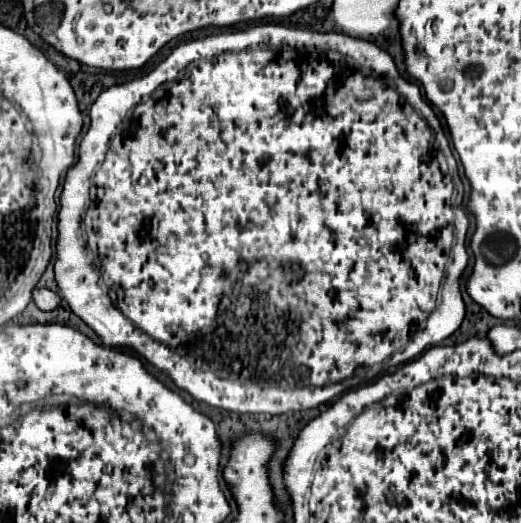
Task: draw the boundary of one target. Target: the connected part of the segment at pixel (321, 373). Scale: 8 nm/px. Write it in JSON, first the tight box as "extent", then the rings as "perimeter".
{"extent":[54,23,469,414],"perimeter":[[[259,23],[259,24],[256,24],[256,25],[254,25],[254,26],[251,26],[251,27],[248,27],[248,28],[246,28],[246,29],[243,29],[243,30],[242,30],[242,32],[222,32],[222,34],[216,34],[216,36],[208,36],[208,38],[200,38],[200,40],[192,40],[192,42],[186,42],[186,44],[180,44],[180,46],[178,46],[178,48],[174,48],[174,50],[172,50],[172,54],[170,54],[170,56],[168,56],[168,58],[166,58],[166,60],[164,60],[164,62],[160,62],[160,64],[158,64],[158,66],[156,66],[156,68],[154,68],[154,70],[152,70],[152,72],[150,72],[150,74],[146,74],[146,76],[142,76],[142,78],[138,78],[138,80],[132,80],[132,82],[128,82],[128,84],[118,84],[118,86],[114,86],[114,88],[108,88],[108,90],[104,90],[104,92],[102,92],[102,94],[100,94],[100,98],[98,98],[98,100],[96,100],[96,102],[94,102],[94,104],[92,104],[92,108],[90,108],[90,114],[92,114],[92,126],[90,126],[90,134],[86,134],[86,136],[84,136],[84,140],[82,140],[82,142],[80,142],[80,160],[78,160],[78,164],[74,164],[74,166],[72,166],[72,168],[70,168],[70,170],[68,170],[68,176],[66,176],[66,182],[64,182],[64,190],[62,190],[62,196],[60,196],[60,210],[58,210],[58,242],[56,242],[56,264],[54,264],[54,270],[56,270],[56,282],[58,282],[58,288],[60,288],[60,292],[62,292],[62,298],[64,298],[64,300],[66,300],[66,302],[68,302],[68,304],[70,304],[70,308],[72,308],[72,312],[74,312],[74,314],[76,314],[76,316],[80,316],[80,318],[82,318],[82,320],[84,320],[84,322],[86,322],[86,324],[88,324],[88,326],[90,326],[90,328],[92,328],[92,330],[94,330],[94,332],[96,332],[96,334],[98,334],[98,336],[100,336],[100,340],[102,340],[102,342],[104,342],[104,344],[106,344],[106,346],[118,346],[118,348],[130,348],[130,350],[134,350],[134,352],[136,352],[136,354],[140,354],[140,356],[142,356],[142,358],[146,358],[146,360],[148,360],[148,362],[150,362],[150,364],[152,364],[152,366],[154,366],[154,368],[156,368],[156,370],[160,370],[160,372],[164,372],[164,374],[166,374],[166,376],[168,376],[168,378],[170,378],[170,380],[172,380],[172,382],[174,382],[174,384],[176,384],[176,386],[178,386],[178,388],[180,388],[180,390],[184,390],[184,392],[188,392],[188,394],[190,394],[190,396],[192,396],[192,398],[194,398],[194,400],[198,400],[198,402],[206,402],[206,404],[210,404],[210,406],[214,406],[214,408],[220,408],[220,410],[226,410],[226,412],[238,412],[238,414],[288,414],[288,412],[298,412],[298,410],[310,410],[310,408],[316,408],[316,406],[320,406],[320,404],[326,404],[326,402],[328,402],[328,400],[332,400],[332,398],[336,398],[336,396],[340,396],[340,394],[342,394],[342,392],[344,392],[344,390],[348,390],[348,388],[354,388],[354,386],[358,386],[358,384],[362,384],[362,382],[366,382],[366,380],[370,380],[370,378],[368,378],[368,374],[378,374],[378,372],[380,372],[380,370],[386,370],[386,366],[384,366],[384,364],[386,364],[386,362],[387,362],[387,363],[388,363],[388,367],[398,367],[398,366],[400,366],[400,364],[404,364],[404,363],[406,363],[406,362],[408,362],[408,361],[410,361],[410,360],[412,360],[412,359],[413,359],[413,358],[416,358],[416,356],[420,356],[420,354],[422,354],[422,352],[424,352],[424,350],[426,350],[426,348],[430,348],[430,346],[436,346],[436,344],[440,344],[440,342],[442,342],[442,340],[444,340],[444,338],[448,338],[448,336],[450,336],[450,334],[452,334],[452,332],[454,332],[454,330],[458,330],[458,326],[460,326],[460,324],[462,324],[462,320],[464,320],[464,314],[466,314],[466,312],[464,312],[464,302],[462,302],[462,294],[460,294],[460,286],[458,286],[458,284],[460,284],[460,276],[462,276],[462,272],[464,272],[464,268],[466,268],[466,264],[468,264],[468,252],[466,252],[466,248],[467,248],[467,247],[466,247],[466,231],[467,231],[467,230],[468,230],[468,227],[469,227],[469,219],[468,219],[468,215],[467,215],[467,213],[466,213],[466,212],[464,212],[464,210],[462,210],[462,208],[460,208],[460,202],[454,202],[454,196],[452,196],[452,192],[454,192],[454,182],[452,182],[452,174],[454,174],[454,172],[452,172],[452,170],[450,170],[450,162],[448,162],[448,158],[452,158],[452,156],[450,156],[450,146],[448,146],[448,140],[446,140],[446,138],[444,138],[444,134],[442,134],[442,128],[440,128],[440,122],[438,122],[438,118],[436,118],[436,122],[434,122],[434,124],[430,124],[430,122],[428,122],[428,116],[430,116],[430,114],[428,114],[428,112],[432,112],[432,108],[430,108],[430,104],[428,104],[428,102],[424,102],[424,100],[422,100],[422,96],[420,96],[420,88],[418,88],[418,86],[416,86],[416,84],[412,84],[412,82],[408,82],[408,80],[404,80],[404,78],[402,78],[402,76],[400,76],[400,72],[398,72],[398,68],[396,68],[396,64],[394,64],[394,60],[392,60],[392,56],[390,56],[390,54],[388,54],[388,52],[384,52],[384,50],[380,50],[380,48],[378,48],[378,46],[376,46],[376,44],[372,44],[372,42],[370,42],[370,41],[366,41],[366,40],[356,40],[356,38],[350,38],[350,36],[344,36],[344,34],[342,34],[342,33],[338,33],[338,32],[329,32],[329,33],[328,33],[328,32],[317,32],[317,31],[314,31],[314,30],[311,30],[311,29],[309,29],[309,28],[305,28],[305,27],[303,27],[303,29],[302,29],[302,28],[299,28],[299,27],[297,27],[297,26],[295,26],[295,25],[286,25],[286,24],[276,24],[276,23],[266,23],[266,24],[262,24],[262,23]]]}

